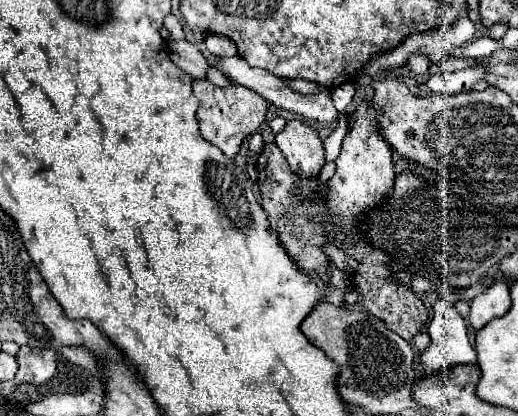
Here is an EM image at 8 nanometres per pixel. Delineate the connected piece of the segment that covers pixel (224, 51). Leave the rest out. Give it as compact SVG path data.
M208 35L204 39L204 45L208 49L210 55L214 57L230 57L230 55L236 55L236 45L232 41L228 41L226 37L220 37L220 35Z

